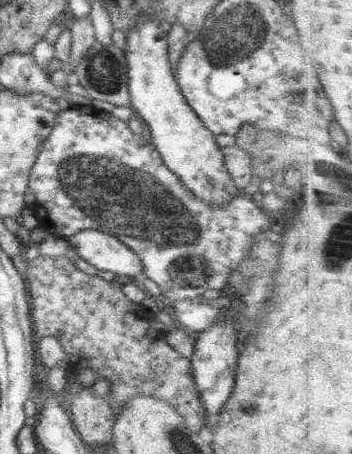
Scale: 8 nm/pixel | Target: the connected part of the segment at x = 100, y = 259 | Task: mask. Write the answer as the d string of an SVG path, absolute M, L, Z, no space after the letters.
M85 229L65 238L68 248L97 270L109 270L115 275L135 277L140 282L144 277L139 257L117 237L98 230Z

